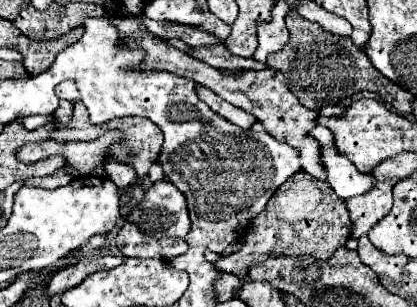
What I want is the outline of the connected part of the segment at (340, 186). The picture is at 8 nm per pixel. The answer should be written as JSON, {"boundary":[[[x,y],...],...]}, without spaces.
{"boundary":[[[324,127],[322,163],[328,171],[326,181],[332,185],[336,195],[342,199],[348,199],[348,197],[362,195],[362,193],[370,191],[376,185],[376,179],[372,179],[372,173],[356,171],[352,161],[348,161],[348,157],[340,155],[340,151],[336,151],[336,145],[332,147],[330,143],[334,143],[332,131],[328,131],[328,127]]]}

